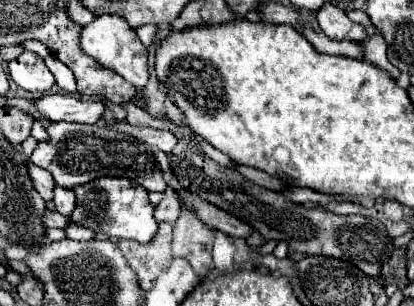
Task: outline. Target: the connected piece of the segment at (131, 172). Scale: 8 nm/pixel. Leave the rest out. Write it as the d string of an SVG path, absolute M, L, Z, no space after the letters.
M51 122L47 130L51 140L39 142L29 160L39 168L49 170L59 186L73 188L103 176L117 176L131 180L135 186L141 186L147 192L167 190L167 182L163 180L163 172L159 168L155 154L147 144L139 142L137 138L101 124L85 126L85 124L69 124L69 122Z

